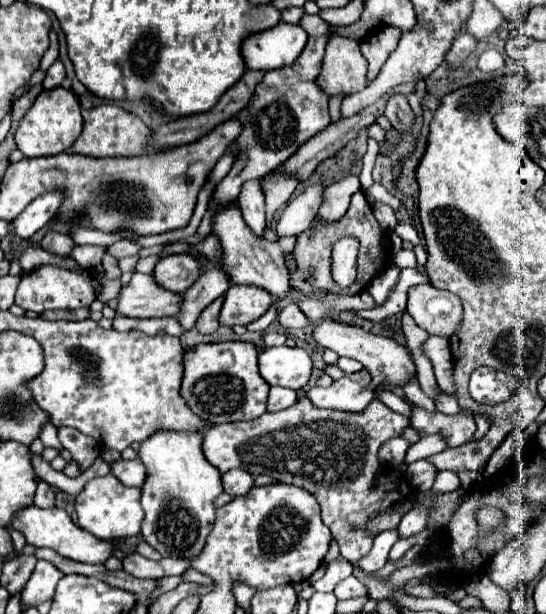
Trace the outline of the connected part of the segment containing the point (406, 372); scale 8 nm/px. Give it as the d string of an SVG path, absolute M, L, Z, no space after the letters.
M324 318L312 330L312 338L322 348L330 348L340 356L348 356L348 358L354 358L354 360L362 362L364 368L368 368L370 374L372 374L372 388L374 390L378 388L378 384L388 384L388 382L404 386L406 378L410 378L414 374L414 368L416 368L406 346L400 346L392 338L370 334L370 332L362 330L360 326L344 324L344 322L332 320L332 318Z

